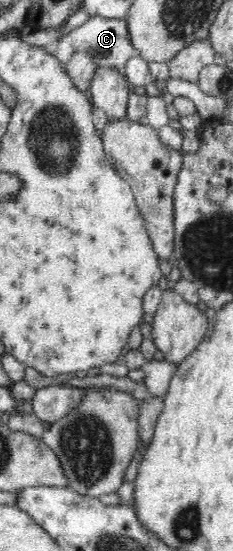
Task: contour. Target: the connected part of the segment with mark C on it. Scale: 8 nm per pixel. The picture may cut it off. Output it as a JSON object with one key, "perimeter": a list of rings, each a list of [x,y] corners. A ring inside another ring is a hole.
{"perimeter":[[[92,17],[81,26],[70,30],[70,34],[64,34],[58,46],[59,66],[62,66],[67,78],[74,83],[78,91],[86,91],[91,86],[93,76],[98,68],[113,68],[123,71],[126,62],[136,54],[136,50],[130,44],[130,35],[127,34],[126,19],[106,19]]]}

